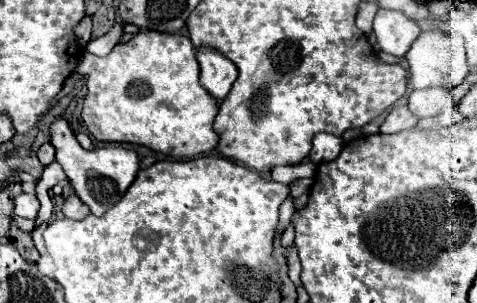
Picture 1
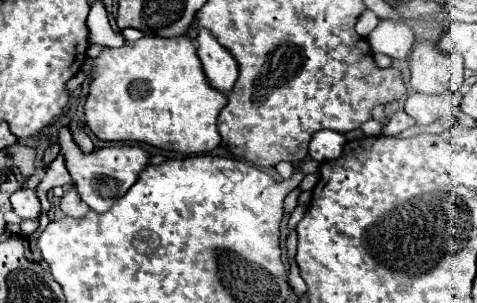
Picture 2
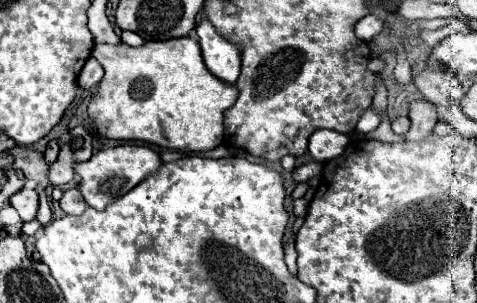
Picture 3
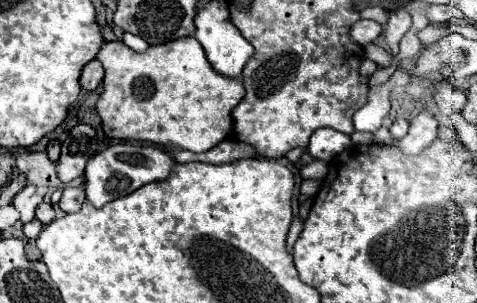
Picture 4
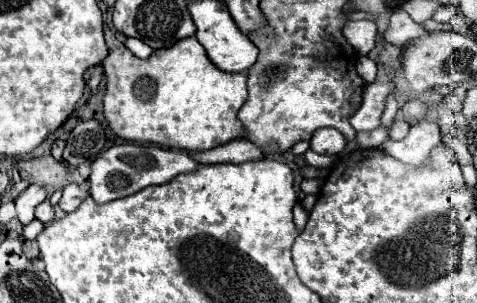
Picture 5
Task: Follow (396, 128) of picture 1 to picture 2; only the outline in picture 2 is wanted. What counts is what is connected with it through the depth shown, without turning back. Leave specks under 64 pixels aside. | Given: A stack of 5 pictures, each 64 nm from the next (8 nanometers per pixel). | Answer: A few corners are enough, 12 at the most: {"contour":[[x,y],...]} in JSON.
{"contour":[[398,110],[382,128],[386,136],[398,136],[416,120]]}

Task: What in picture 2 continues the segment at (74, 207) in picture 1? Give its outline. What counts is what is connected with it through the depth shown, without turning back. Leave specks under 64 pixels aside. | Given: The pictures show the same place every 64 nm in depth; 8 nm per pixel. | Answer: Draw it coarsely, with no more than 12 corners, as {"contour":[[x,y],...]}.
{"contour":[[68,190],[60,208],[66,216],[84,218],[88,206],[80,200],[78,192]]}

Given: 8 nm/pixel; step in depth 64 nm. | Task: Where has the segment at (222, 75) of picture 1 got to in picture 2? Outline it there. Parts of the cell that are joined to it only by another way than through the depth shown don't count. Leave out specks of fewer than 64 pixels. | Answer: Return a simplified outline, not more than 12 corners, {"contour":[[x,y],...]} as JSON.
{"contour":[[208,30],[198,32],[198,58],[206,80],[230,92],[238,62]]}

